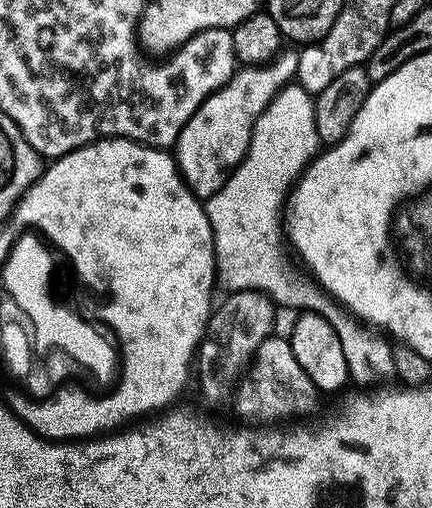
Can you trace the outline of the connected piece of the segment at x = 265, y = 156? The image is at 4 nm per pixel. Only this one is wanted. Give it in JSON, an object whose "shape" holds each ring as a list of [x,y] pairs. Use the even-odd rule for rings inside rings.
{"shape":[[[289,84],[283,90],[278,91],[272,103],[266,107],[262,116],[254,124],[247,156],[233,170],[224,187],[204,202],[204,210],[212,225],[212,239],[216,249],[216,281],[221,287],[225,286],[225,291],[259,290],[261,294],[267,294],[277,307],[289,306],[290,309],[296,310],[295,312],[320,314],[326,320],[330,320],[334,332],[338,332],[338,340],[342,340],[342,352],[346,356],[349,379],[360,386],[384,388],[388,386],[386,385],[388,381],[396,378],[396,361],[392,355],[393,343],[382,336],[371,338],[368,334],[362,334],[350,322],[352,320],[341,309],[338,309],[317,285],[295,286],[292,283],[292,274],[288,271],[288,264],[284,260],[282,211],[285,209],[286,199],[292,187],[295,186],[297,178],[303,174],[305,166],[316,157],[322,146],[318,128],[314,124],[315,107],[313,95],[298,84]]]}

